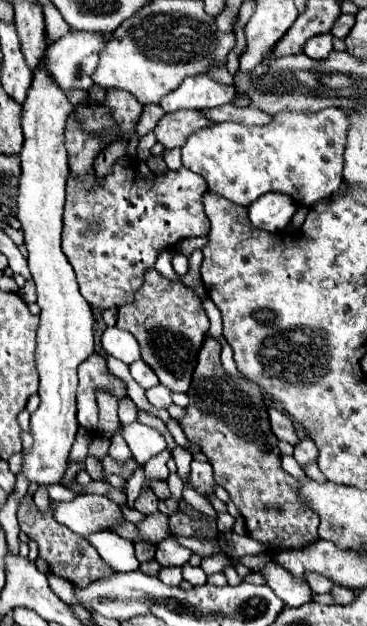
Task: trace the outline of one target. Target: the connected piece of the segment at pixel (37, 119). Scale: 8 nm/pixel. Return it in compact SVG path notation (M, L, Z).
M40 68L34 72L34 80L28 92L26 102L22 104L22 128L24 128L24 148L20 152L22 156L22 176L18 186L18 210L16 218L22 224L24 230L24 244L28 248L28 264L30 272L36 284L38 292L38 306L40 306L40 326L38 326L38 354L36 354L36 366L40 374L40 398L42 404L30 418L30 434L34 438L34 444L30 450L22 452L22 470L20 474L26 476L28 482L36 484L54 484L60 482L66 468L68 468L68 456L78 432L78 420L76 420L76 388L78 388L78 364L84 362L88 356L96 354L94 348L94 334L92 334L92 310L90 304L84 300L84 296L78 292L78 280L74 276L74 270L70 262L66 260L62 248L60 248L60 234L62 234L62 212L64 212L64 200L66 200L66 182L68 182L68 162L66 162L66 148L64 148L64 124L66 118L74 110L74 106L68 102L64 92L46 76L46 72Z

